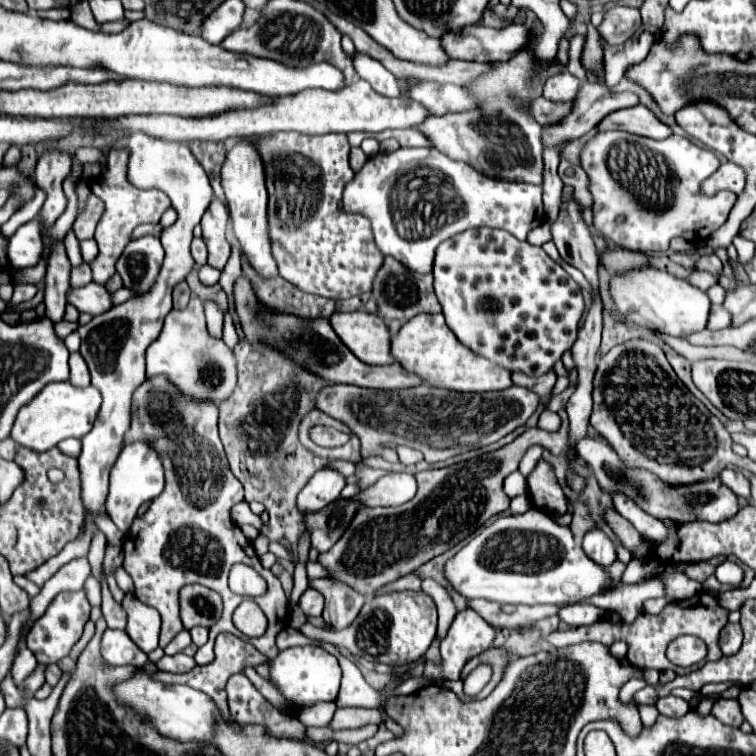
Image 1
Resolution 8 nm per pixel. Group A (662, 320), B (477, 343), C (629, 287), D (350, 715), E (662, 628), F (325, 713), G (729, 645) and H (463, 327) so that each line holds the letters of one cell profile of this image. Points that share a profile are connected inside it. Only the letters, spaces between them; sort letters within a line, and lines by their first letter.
A C
B H
D
E
F
G

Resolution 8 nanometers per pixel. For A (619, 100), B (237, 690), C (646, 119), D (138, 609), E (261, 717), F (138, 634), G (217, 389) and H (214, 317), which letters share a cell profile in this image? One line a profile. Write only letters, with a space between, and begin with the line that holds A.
A
B E
C
D F
G
H

